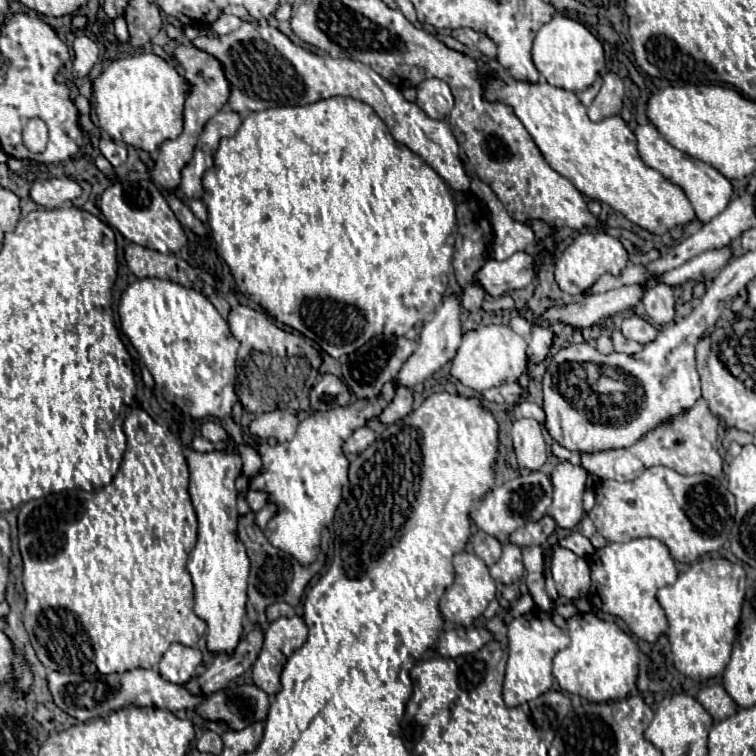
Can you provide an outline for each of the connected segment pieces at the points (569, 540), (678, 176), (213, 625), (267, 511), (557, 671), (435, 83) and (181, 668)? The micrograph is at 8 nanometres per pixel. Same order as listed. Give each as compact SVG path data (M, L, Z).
M571 532L569 536L565 536L563 540L559 540L559 546L565 546L569 550L573 551L577 556L583 558L589 558L595 548L591 546L591 542L581 534L581 532Z
M653 124L637 126L637 128L633 130L633 134L635 134L637 150L639 150L639 156L643 158L643 162L645 162L647 166L655 168L657 172L661 172L669 182L677 184L677 186L685 192L685 196L689 198L689 202L691 202L691 206L693 206L693 210L695 210L695 214L697 214L697 218L699 218L701 222L709 222L715 214L719 214L719 212L723 212L723 210L727 208L727 204L729 204L729 200L731 200L731 194L733 194L733 186L731 186L731 182L729 182L723 174L719 174L713 166L709 166L709 164L705 164L705 162L701 162L701 160L697 160L697 158L691 158L689 154L685 154L685 152L673 148L673 146L657 132L657 128L655 128Z
M191 448L187 464L191 472L189 496L199 520L197 544L187 562L195 584L195 614L207 622L207 648L211 652L233 652L243 632L249 576L249 558L237 536L235 478L241 472L241 458L237 452L197 452Z
M267 504L263 510L255 512L255 524L257 524L257 526L263 530L263 528L267 526L267 522L271 520L271 516L275 514L275 510L277 510L277 508L275 508L273 504Z
M575 614L567 620L571 644L553 658L553 676L561 690L583 696L591 702L627 698L637 682L639 648L615 622L605 622L595 614Z
M427 78L417 86L417 106L437 120L445 120L453 108L449 86L439 78Z
M171 644L159 662L159 672L165 680L183 684L195 674L195 668L199 664L201 664L201 652L197 648Z

